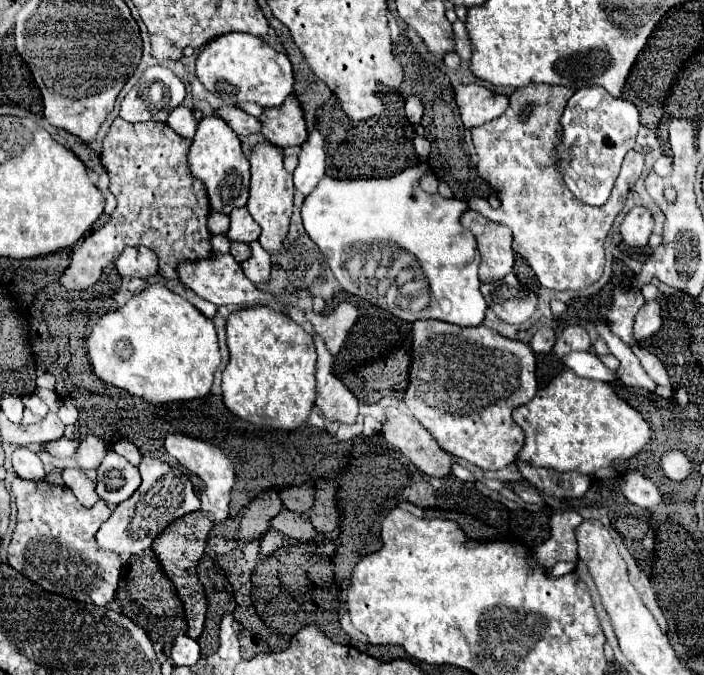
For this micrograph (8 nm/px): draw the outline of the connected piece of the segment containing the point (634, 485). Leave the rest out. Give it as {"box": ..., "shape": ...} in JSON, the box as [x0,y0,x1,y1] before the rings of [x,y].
{"box":[623,472,665,512],"shape":[[[631,472],[631,474],[625,476],[623,494],[631,504],[635,504],[639,508],[645,508],[649,512],[653,512],[655,508],[663,506],[663,502],[665,502],[663,494],[655,486],[655,482],[651,482],[649,478],[641,476],[639,472]]]}

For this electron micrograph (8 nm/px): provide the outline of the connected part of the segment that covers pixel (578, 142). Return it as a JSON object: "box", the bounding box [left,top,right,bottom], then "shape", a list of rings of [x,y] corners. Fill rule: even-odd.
{"box":[559,86,639,206],"shape":[[[589,86],[589,88],[581,88],[577,90],[571,100],[565,106],[563,118],[563,148],[561,148],[561,158],[565,162],[559,162],[563,180],[567,184],[567,188],[585,204],[589,206],[601,206],[607,202],[611,188],[617,180],[619,174],[619,166],[625,158],[625,154],[635,148],[635,138],[639,132],[639,110],[633,102],[623,100],[623,98],[613,98],[603,86]]]}

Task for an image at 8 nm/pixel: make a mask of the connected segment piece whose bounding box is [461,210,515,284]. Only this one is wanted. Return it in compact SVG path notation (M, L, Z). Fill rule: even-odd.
M467 210L461 216L461 224L475 234L477 248L481 252L479 280L495 282L513 270L513 250L511 250L511 230L501 224L485 220L479 212Z

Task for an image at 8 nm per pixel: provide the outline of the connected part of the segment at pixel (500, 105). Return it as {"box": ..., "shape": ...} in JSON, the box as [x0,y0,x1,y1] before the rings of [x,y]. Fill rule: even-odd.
{"box":[455,84,509,128],"shape":[[[461,84],[455,90],[455,100],[463,124],[467,128],[485,124],[497,116],[501,116],[507,106],[509,98],[503,94],[495,94],[493,90],[481,84]]]}

